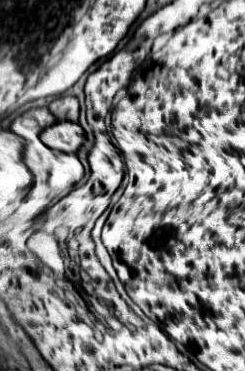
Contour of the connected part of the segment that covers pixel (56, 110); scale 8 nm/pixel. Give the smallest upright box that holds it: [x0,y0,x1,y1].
[49,95,79,121]

